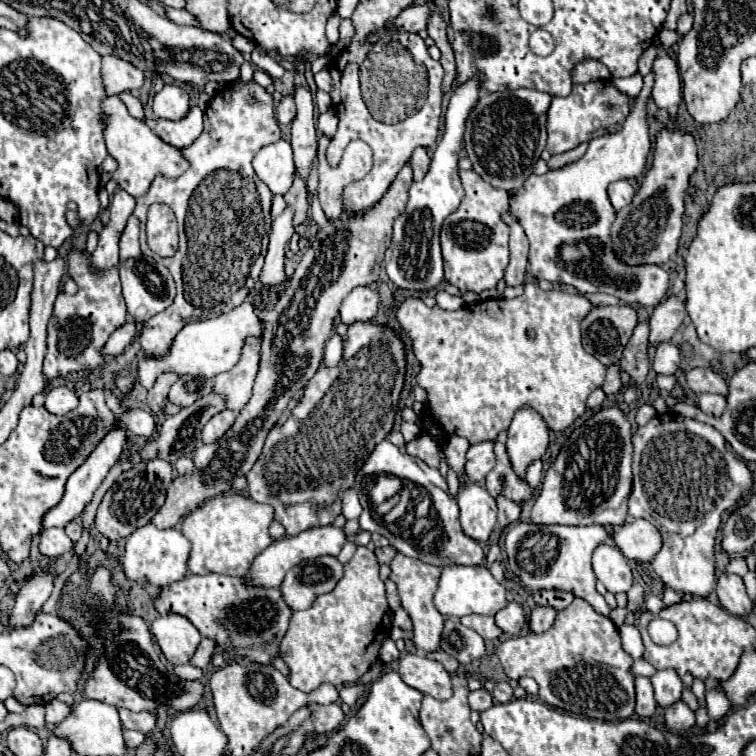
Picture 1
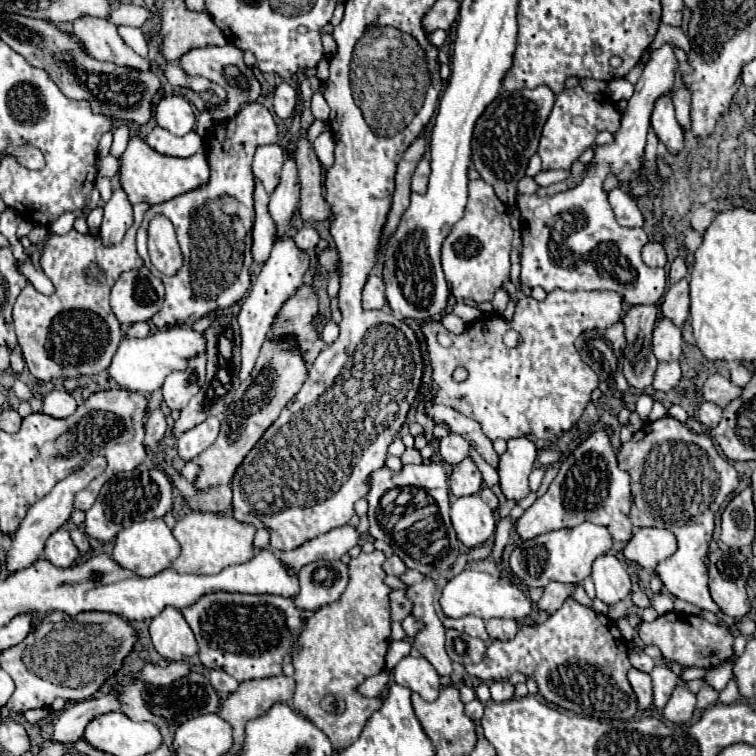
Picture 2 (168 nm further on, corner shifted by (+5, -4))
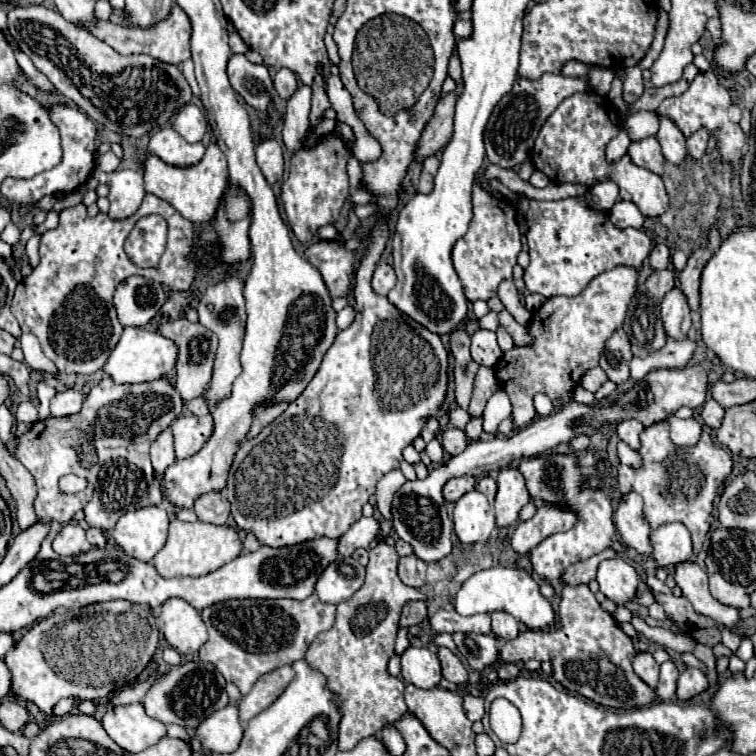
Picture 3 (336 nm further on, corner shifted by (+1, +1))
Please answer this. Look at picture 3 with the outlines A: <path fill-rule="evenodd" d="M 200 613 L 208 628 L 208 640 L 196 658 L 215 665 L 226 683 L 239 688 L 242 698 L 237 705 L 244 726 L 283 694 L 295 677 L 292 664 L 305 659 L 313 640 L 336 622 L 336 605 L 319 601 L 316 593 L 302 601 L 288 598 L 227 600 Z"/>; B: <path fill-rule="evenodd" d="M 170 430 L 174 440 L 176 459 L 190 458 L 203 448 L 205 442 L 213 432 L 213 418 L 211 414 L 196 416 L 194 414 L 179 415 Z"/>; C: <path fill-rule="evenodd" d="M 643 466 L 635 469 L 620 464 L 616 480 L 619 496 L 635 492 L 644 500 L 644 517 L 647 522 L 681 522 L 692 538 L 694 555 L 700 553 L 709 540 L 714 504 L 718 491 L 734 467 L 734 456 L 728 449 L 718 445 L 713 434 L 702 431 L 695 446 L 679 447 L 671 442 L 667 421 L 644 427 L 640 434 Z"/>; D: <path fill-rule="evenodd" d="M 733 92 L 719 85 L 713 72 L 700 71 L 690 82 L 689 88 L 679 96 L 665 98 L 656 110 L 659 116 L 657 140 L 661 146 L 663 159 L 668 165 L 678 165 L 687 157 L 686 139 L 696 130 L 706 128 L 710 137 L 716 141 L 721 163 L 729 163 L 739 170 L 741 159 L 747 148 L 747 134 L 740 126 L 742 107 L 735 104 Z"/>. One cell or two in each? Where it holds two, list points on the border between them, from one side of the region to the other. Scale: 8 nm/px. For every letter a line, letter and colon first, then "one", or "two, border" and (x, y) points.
A: two, border (291, 665), (281, 665), (265, 673), (249, 691), (242, 695)
B: one
C: one
D: two, border (659, 117), (667, 117), (686, 138)

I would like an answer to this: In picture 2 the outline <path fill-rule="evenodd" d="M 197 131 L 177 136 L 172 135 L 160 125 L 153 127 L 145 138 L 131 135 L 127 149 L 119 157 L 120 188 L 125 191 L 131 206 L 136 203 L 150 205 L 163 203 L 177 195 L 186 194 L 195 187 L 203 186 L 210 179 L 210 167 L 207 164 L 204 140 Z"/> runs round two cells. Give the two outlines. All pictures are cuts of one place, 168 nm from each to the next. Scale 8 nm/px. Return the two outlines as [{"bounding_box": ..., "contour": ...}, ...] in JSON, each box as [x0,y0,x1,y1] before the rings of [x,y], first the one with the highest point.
[{"bounding_box":[144,125,205,158],"contour":[[[157,125],[144,140],[160,154],[186,158],[195,155],[204,146],[205,141],[199,136],[195,130],[182,136],[172,135],[167,129]]]},{"bounding_box":[119,135,210,206],"contour":[[[131,135],[127,149],[119,157],[120,188],[125,191],[131,206],[136,203],[150,205],[163,203],[177,195],[186,194],[195,187],[203,186],[210,179],[210,167],[207,164],[206,148],[199,148],[195,155],[186,158],[163,155],[152,149],[143,138]]]}]

